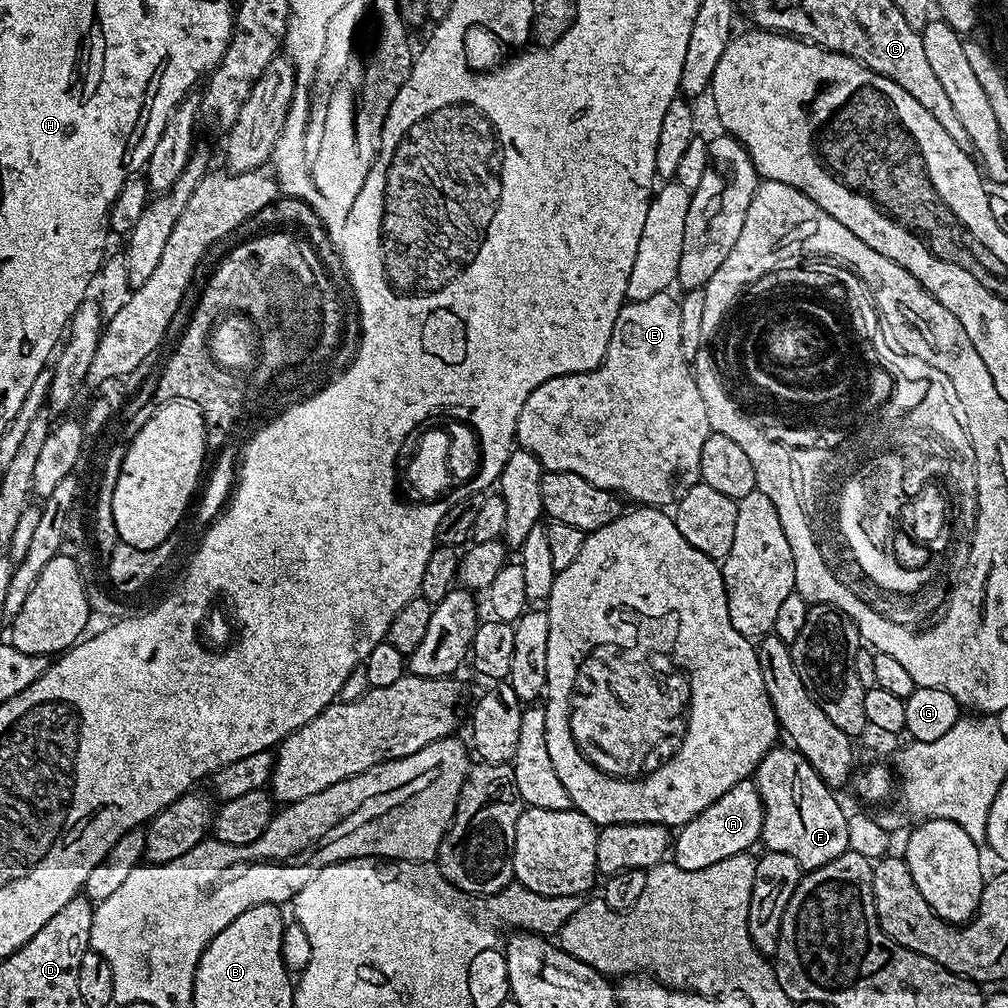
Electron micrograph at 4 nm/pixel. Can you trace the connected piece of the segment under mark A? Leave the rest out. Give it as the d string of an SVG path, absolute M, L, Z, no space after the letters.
M751 779L738 782L675 833L674 863L682 870L706 870L714 862L748 852L751 844L760 840L763 821L764 807L755 783Z

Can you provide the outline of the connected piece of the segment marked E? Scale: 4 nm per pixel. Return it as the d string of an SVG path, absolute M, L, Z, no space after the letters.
M671 291L659 292L645 300L628 300L618 314L618 322L614 322L614 334L610 334L610 346L604 355L604 361L589 372L570 372L567 376L550 378L542 382L526 398L522 406L522 414L516 419L515 443L525 448L543 468L550 472L569 472L586 478L586 482L594 482L602 490L615 492L621 498L636 500L640 506L672 506L681 500L686 490L693 488L700 480L700 459L702 458L702 442L706 442L709 434L708 411L706 402L702 402L702 394L696 385L696 377L690 367L690 361L682 354L682 310L680 300L672 297Z

